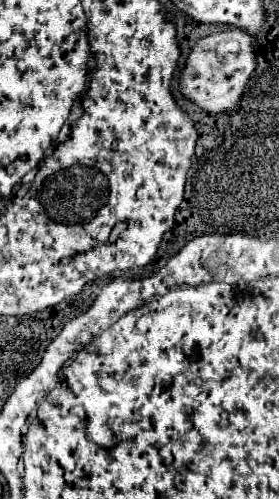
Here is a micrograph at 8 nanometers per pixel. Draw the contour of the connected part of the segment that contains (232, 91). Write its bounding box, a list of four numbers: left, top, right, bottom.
[180,29,256,113]

